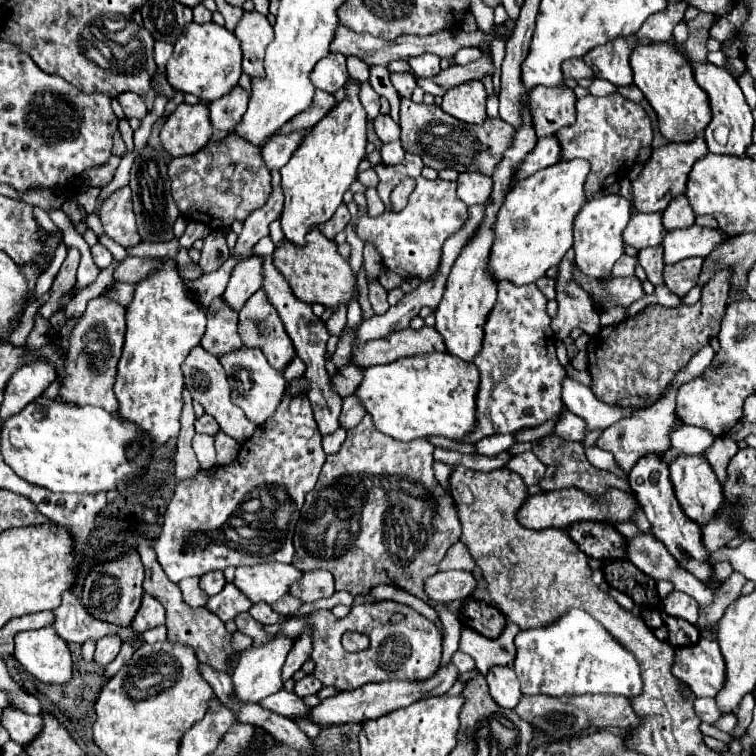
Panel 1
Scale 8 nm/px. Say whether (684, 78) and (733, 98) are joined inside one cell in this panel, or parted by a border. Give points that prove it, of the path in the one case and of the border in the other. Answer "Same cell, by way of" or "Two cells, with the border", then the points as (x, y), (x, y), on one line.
Two cells, with the border (692, 62), (694, 78), (696, 78), (702, 90), (708, 95), (711, 108), (711, 120), (703, 133)

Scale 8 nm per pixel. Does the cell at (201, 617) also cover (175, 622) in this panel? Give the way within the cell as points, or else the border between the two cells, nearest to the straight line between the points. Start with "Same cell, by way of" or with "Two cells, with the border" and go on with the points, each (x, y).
Same cell, by way of (188, 623)

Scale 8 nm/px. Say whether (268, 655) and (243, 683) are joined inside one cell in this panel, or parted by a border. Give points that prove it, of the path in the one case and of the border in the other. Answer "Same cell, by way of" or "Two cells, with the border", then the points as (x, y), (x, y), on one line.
Same cell, by way of (259, 665)

